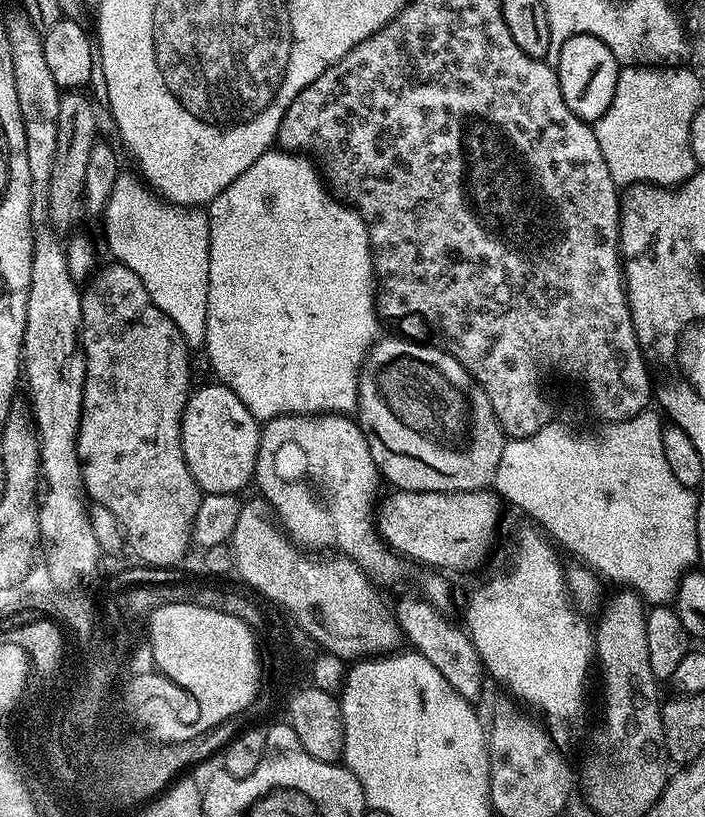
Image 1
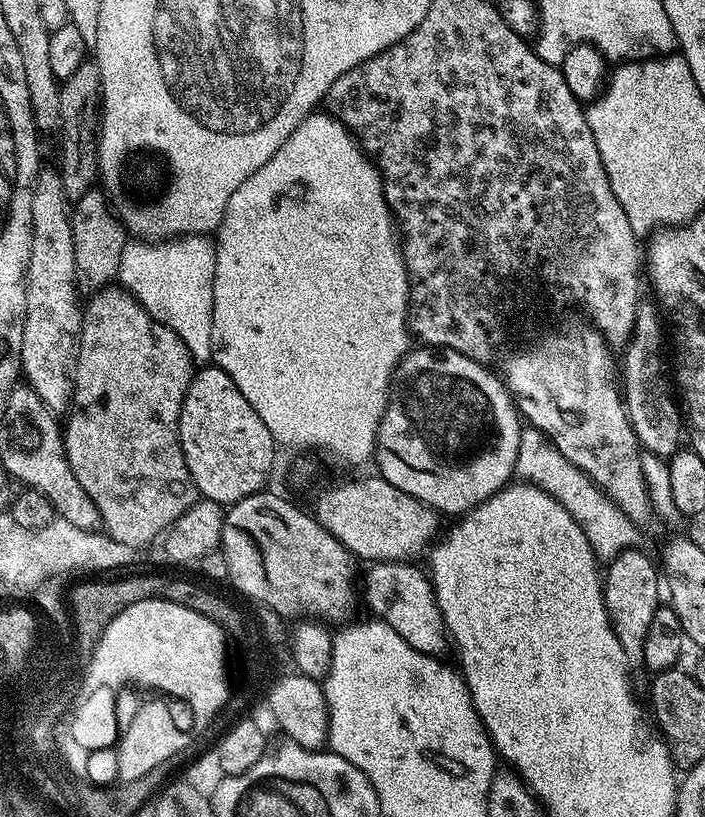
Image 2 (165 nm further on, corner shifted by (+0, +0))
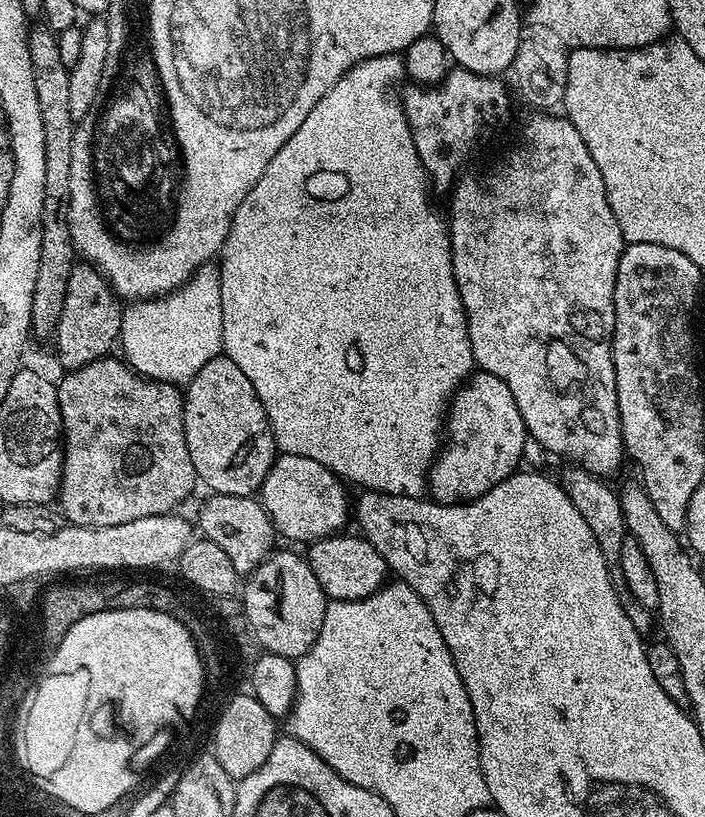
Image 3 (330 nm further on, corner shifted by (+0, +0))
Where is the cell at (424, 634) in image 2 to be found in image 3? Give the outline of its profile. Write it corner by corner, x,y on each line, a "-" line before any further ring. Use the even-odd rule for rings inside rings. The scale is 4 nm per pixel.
333,534
323,536
321,540
311,541
307,545
306,559
310,570
314,570
314,578
318,578
318,586
333,600
361,600
373,596
376,591
384,587
390,569
388,563
374,550
374,546
365,540
363,535
344,536

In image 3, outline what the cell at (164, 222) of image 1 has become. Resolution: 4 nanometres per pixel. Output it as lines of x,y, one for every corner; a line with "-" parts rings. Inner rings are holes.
215,263
203,264
182,287
167,296
137,300
124,308
118,348
124,351
128,367
139,376
187,386
206,362
221,355
223,347
222,282

